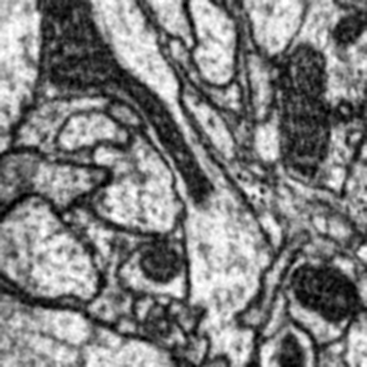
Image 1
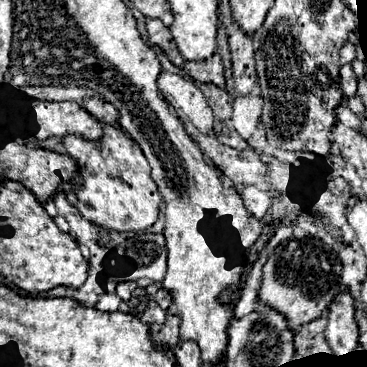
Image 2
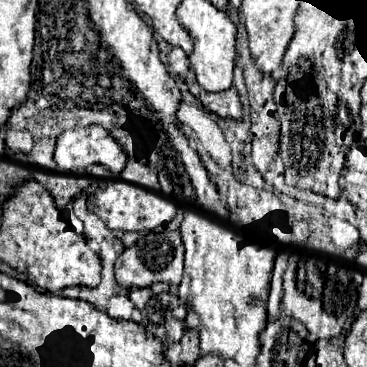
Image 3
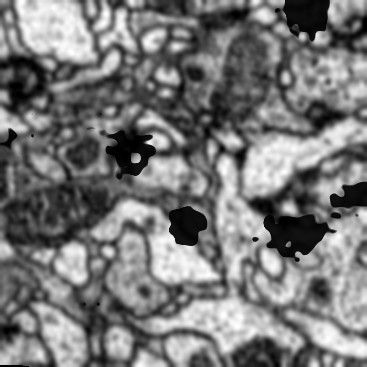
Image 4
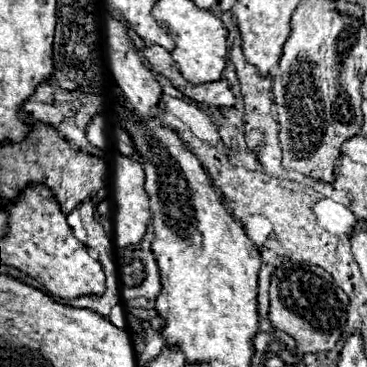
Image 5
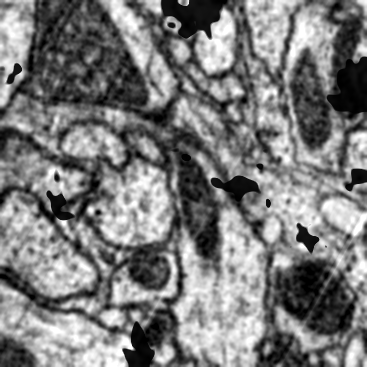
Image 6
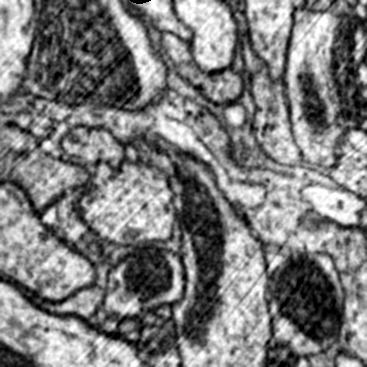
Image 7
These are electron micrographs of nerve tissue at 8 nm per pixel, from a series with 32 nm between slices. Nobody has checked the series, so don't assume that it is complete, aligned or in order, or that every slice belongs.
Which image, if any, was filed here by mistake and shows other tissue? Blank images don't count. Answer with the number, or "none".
4

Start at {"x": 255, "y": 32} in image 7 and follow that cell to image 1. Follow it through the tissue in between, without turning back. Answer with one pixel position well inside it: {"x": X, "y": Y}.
{"x": 273, "y": 1}

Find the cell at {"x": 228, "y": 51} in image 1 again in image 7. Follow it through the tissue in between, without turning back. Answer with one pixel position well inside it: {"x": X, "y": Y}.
{"x": 216, "y": 34}

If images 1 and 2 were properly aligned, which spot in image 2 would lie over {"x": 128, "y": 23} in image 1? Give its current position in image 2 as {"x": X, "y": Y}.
{"x": 104, "y": 11}

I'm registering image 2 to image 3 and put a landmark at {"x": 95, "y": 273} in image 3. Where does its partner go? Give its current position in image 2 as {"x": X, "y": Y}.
{"x": 82, "y": 272}

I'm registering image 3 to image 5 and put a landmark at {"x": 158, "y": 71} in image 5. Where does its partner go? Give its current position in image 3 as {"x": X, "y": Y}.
{"x": 177, "y": 75}

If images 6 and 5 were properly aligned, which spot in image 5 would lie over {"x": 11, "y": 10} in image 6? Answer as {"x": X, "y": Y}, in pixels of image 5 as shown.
{"x": 30, "y": 6}

